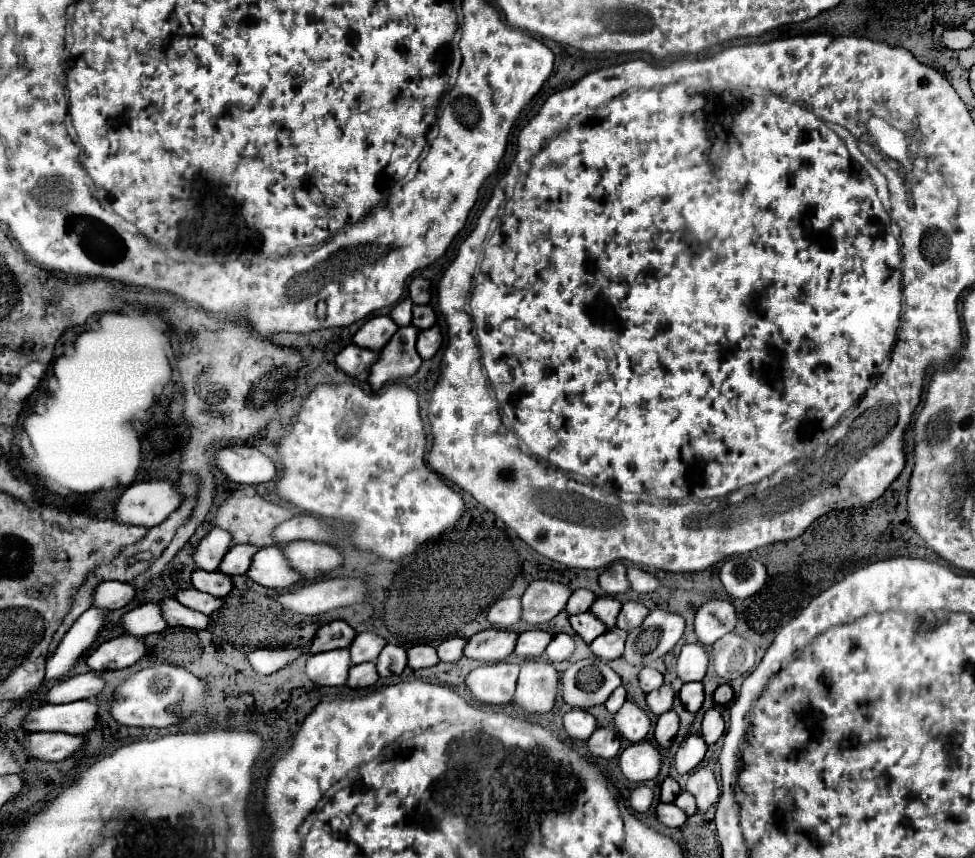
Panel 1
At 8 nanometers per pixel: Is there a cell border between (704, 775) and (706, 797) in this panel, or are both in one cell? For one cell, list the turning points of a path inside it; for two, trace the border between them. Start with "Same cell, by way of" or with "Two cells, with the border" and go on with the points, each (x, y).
Same cell, by way of (701, 786)

